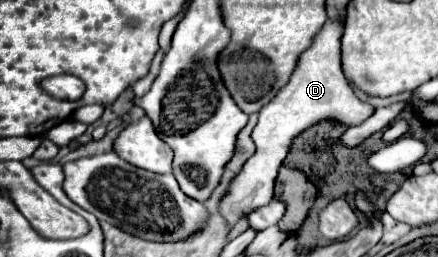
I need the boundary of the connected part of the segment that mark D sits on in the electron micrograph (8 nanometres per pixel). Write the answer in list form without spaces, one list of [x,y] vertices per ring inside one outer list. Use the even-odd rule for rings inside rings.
[[[328,20],[324,28],[314,38],[312,46],[300,56],[298,68],[292,74],[290,82],[278,92],[278,96],[260,110],[258,124],[252,132],[256,144],[256,154],[244,164],[242,172],[232,180],[228,194],[222,198],[220,210],[230,224],[236,224],[238,218],[250,214],[252,210],[268,204],[274,198],[274,180],[276,174],[290,150],[292,138],[302,130],[324,118],[338,118],[348,126],[356,126],[372,116],[374,108],[358,100],[344,76],[340,60],[340,38],[344,24]]]

